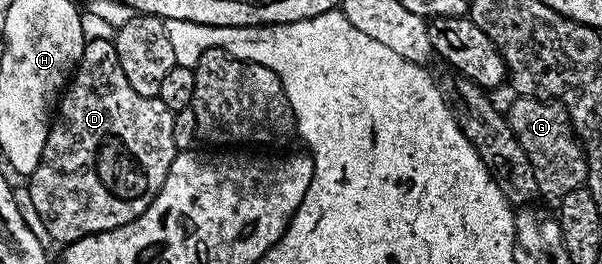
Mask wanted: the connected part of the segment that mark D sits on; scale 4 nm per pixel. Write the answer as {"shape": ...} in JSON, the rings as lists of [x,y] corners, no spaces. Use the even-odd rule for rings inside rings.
{"shape":[[[87,40],[80,62],[58,103],[48,131],[40,166],[27,179],[28,198],[44,225],[43,233],[59,244],[77,242],[98,232],[113,230],[133,222],[158,196],[170,164],[178,153],[174,144],[174,111],[159,96],[138,96],[122,72],[113,40]]]}

